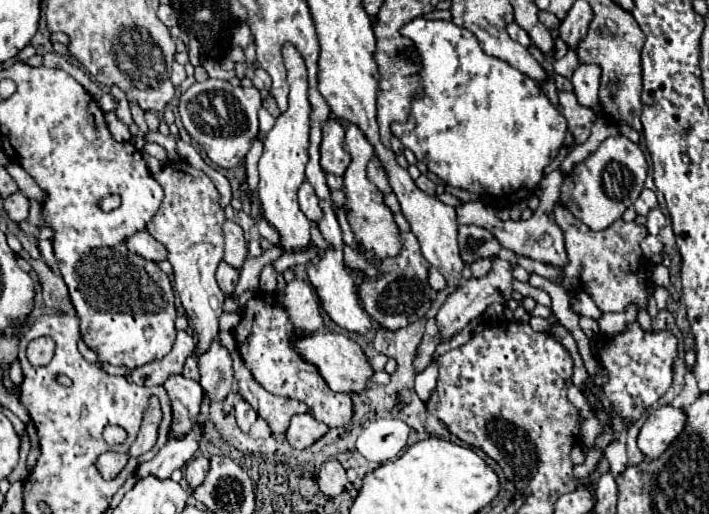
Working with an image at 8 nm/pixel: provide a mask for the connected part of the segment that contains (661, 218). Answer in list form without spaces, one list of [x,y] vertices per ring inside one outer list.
[[[654,208],[648,212],[648,222],[646,222],[646,228],[648,228],[648,234],[656,236],[662,228],[666,226],[666,216],[662,214],[660,208]]]

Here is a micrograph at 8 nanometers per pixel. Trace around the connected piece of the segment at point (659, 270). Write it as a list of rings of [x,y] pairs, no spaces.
[[[662,264],[654,265],[654,270],[652,271],[652,280],[656,285],[661,285],[667,288],[670,284],[669,269]]]

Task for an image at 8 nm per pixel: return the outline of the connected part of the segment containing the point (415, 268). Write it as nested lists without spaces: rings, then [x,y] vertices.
[[[412,232],[402,234],[402,250],[396,258],[386,258],[382,262],[376,262],[370,252],[364,254],[368,262],[376,264],[384,276],[380,280],[368,280],[360,286],[360,298],[364,304],[364,310],[374,318],[380,326],[388,330],[398,330],[400,326],[406,326],[408,322],[414,322],[416,318],[422,318],[432,302],[432,288],[428,286],[428,262],[420,252],[418,240]]]

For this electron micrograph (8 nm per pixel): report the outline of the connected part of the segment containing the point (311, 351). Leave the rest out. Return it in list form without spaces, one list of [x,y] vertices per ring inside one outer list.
[[[314,332],[310,336],[300,336],[298,340],[294,340],[292,346],[296,348],[298,354],[302,354],[304,360],[312,362],[320,370],[322,378],[334,392],[360,394],[368,388],[374,368],[370,366],[360,344],[354,342],[352,338],[346,338],[344,334],[334,334],[334,332]]]

